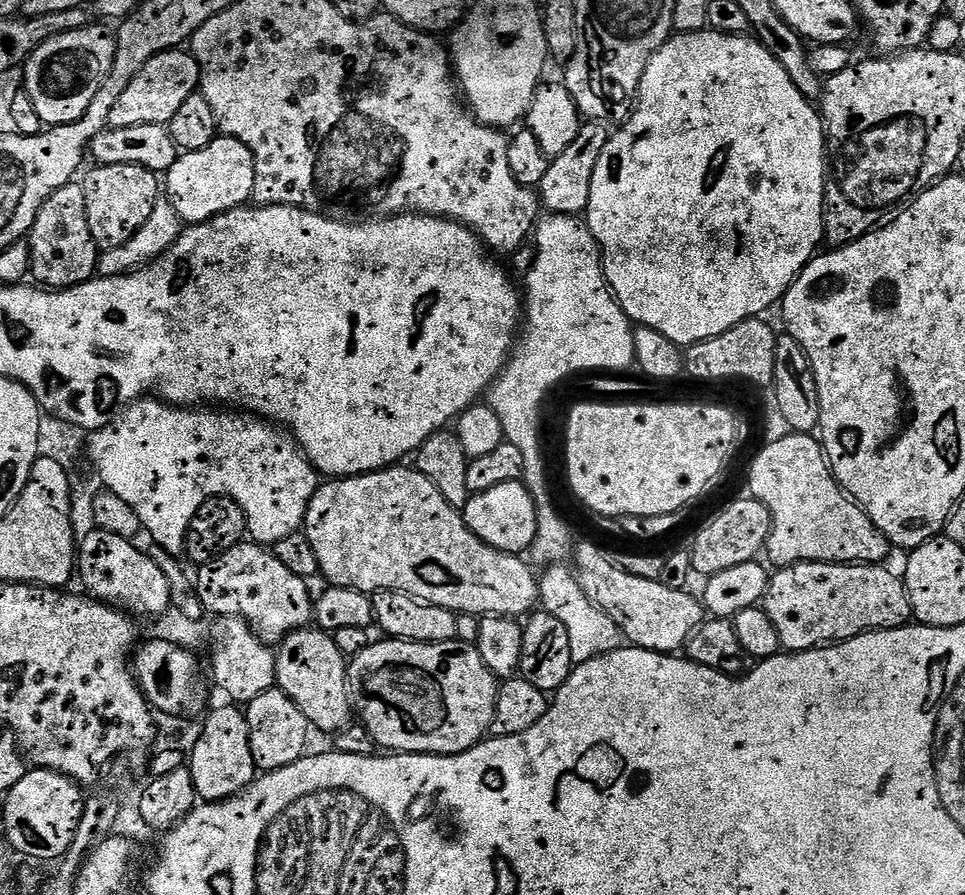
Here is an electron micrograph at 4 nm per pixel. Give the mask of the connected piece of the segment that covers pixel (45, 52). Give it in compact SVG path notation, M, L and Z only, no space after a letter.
M85 26L73 32L51 36L45 44L38 46L38 50L34 50L28 63L23 65L23 91L27 92L30 102L34 102L34 110L38 110L45 125L78 122L110 74L116 53L115 35L104 28L92 27Z

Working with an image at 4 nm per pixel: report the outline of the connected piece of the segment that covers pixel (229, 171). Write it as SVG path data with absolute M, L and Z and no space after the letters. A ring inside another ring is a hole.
M217 135L206 150L185 152L178 157L166 173L166 196L185 225L201 224L223 212L245 207L252 200L255 173L254 154L248 147L229 136Z

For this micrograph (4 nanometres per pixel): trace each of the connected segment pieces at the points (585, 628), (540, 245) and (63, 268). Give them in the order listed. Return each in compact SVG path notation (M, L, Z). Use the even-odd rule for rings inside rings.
M548 566L539 577L539 607L543 611L554 614L562 626L566 626L566 634L570 634L570 654L573 665L584 664L595 656L605 656L608 652L618 650L622 646L620 628L580 589L576 581L576 573L571 567Z
M547 215L537 223L534 232L535 240L536 258L526 278L527 288L526 286L524 288L524 333L499 379L486 394L488 408L494 410L498 414L498 420L502 422L505 441L522 450L523 481L532 494L536 490L542 490L538 439L534 428L536 404L542 392L566 372L578 368L590 368L590 366L624 366L628 362L635 362L636 358L633 323L608 287L608 281L604 276L600 244L594 238L593 232L589 230L587 221L575 215Z
M73 182L50 194L38 210L38 218L26 239L32 263L30 276L37 285L48 290L63 290L77 288L79 284L93 279L98 272L98 249L94 234L90 234L90 222L86 222L83 183Z

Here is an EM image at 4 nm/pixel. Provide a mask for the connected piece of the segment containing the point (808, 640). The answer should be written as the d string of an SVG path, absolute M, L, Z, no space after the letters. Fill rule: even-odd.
M792 564L789 568L781 568L771 573L768 581L768 593L763 598L762 607L770 618L770 622L774 622L774 630L778 630L780 646L785 653L809 652L811 648L822 648L830 644L840 644L843 640L849 640L867 632L885 632L886 630L902 628L913 619L910 598L908 597L908 591L903 579L897 573L895 576L888 569L888 566L878 564Z

